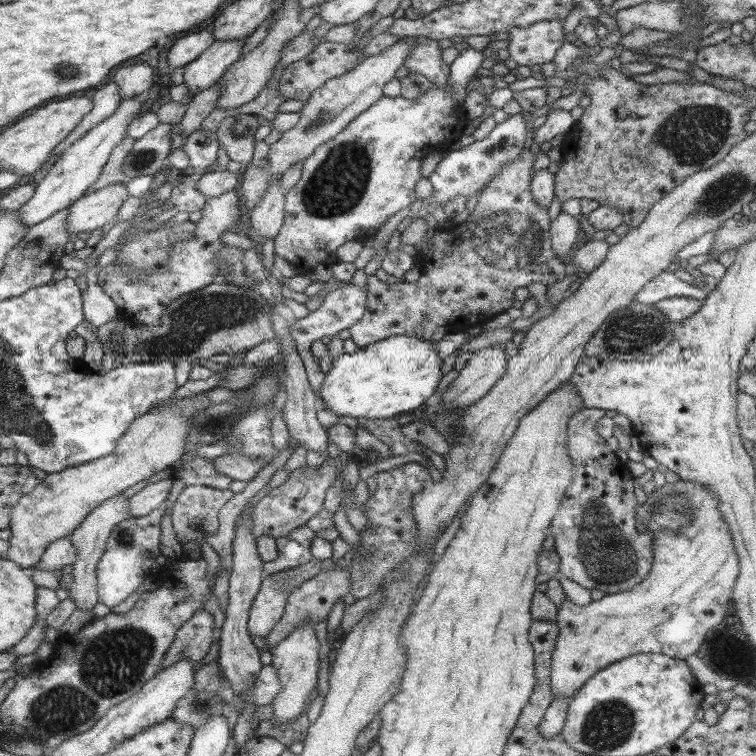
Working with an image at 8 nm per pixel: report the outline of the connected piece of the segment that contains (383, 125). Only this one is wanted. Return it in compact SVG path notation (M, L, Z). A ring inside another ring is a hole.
M446 84L446 88L438 88L438 86L432 86L426 94L420 94L418 98L410 100L402 96L396 97L382 97L376 101L366 112L358 116L356 120L346 126L341 134L338 134L333 140L327 141L321 145L314 154L303 162L303 170L300 181L291 189L285 196L285 218L284 226L274 238L275 242L275 255L281 256L284 260L287 260L292 266L312 266L319 264L334 265L339 262L336 256L336 250L346 244L348 241L357 240L360 237L360 232L364 230L376 229L379 230L388 222L388 219L396 213L408 208L417 197L415 194L415 186L420 181L421 173L420 166L423 158L433 152L440 154L450 151L452 144L463 135L465 123L467 122L467 116L463 109L464 102L456 102L454 96L452 96L452 88L449 84Z

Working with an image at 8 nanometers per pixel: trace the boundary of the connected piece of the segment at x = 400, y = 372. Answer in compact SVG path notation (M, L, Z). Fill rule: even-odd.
M396 335L385 338L363 348L357 348L353 354L344 353L332 361L331 369L325 374L320 386L320 398L326 410L340 416L360 419L392 419L396 414L406 414L420 408L434 392L440 382L440 364L442 360L436 354L435 345L418 336Z

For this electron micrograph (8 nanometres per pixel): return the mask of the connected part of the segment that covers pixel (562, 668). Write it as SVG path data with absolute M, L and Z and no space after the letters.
M686 482L665 483L658 486L640 506L640 519L644 531L652 533L653 568L639 585L594 600L587 605L578 605L566 597L558 607L557 620L560 634L553 653L550 687L553 701L573 698L598 671L616 662L638 654L664 654L669 658L686 659L701 649L706 634L721 625L732 588L740 577L740 556L730 534L729 523L718 510L718 498L700 484Z

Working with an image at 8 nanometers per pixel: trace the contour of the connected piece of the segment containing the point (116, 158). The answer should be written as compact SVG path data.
M126 137L122 140L121 144L118 144L118 146L114 148L98 181L94 182L94 185L90 186L90 189L84 195L88 195L88 193L95 192L100 188L112 184L124 183L127 180L126 174L123 172L123 165L126 158L130 155L134 144L135 142L132 138Z

